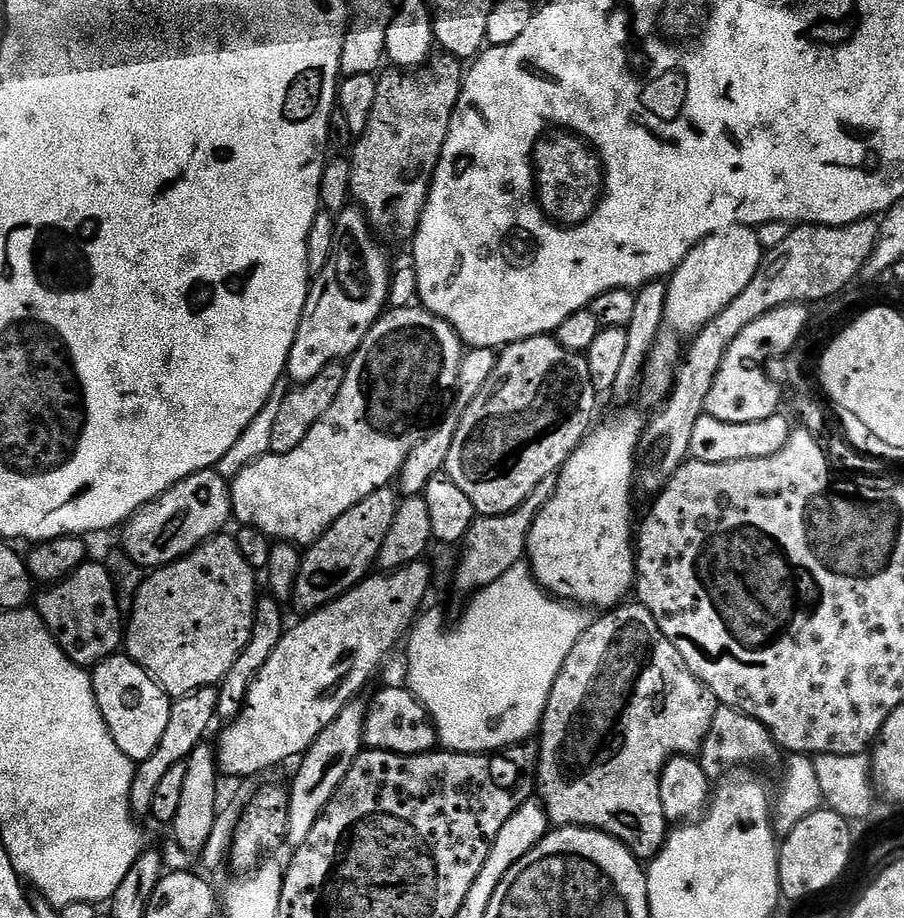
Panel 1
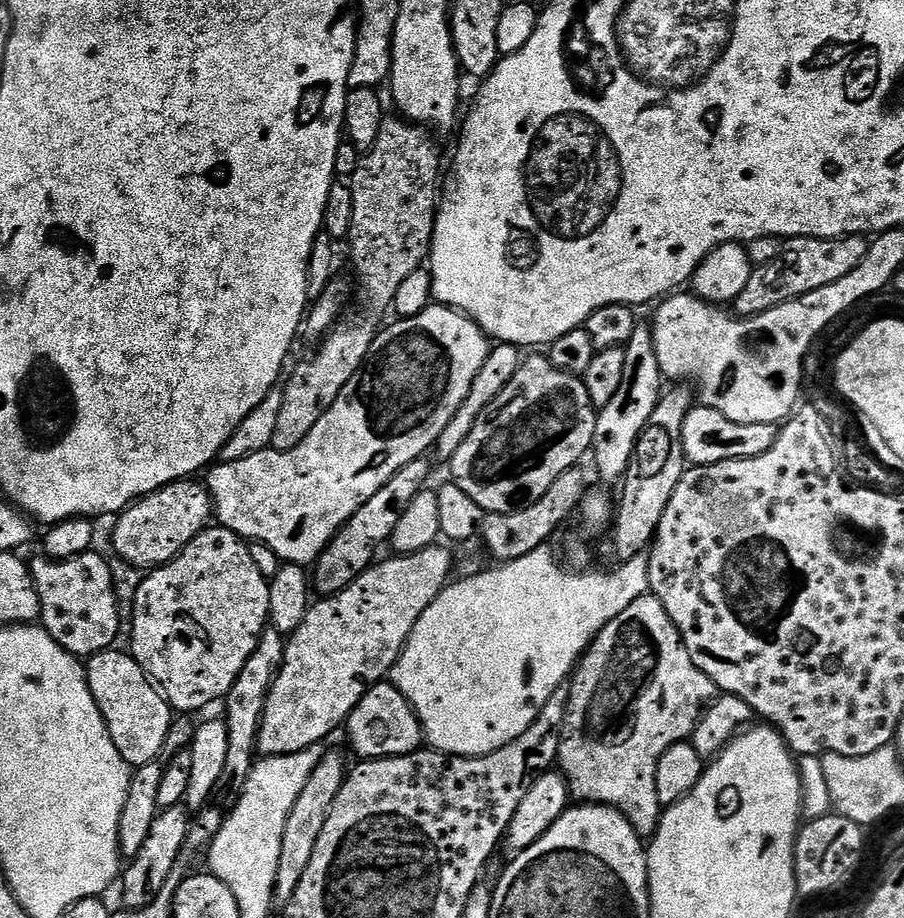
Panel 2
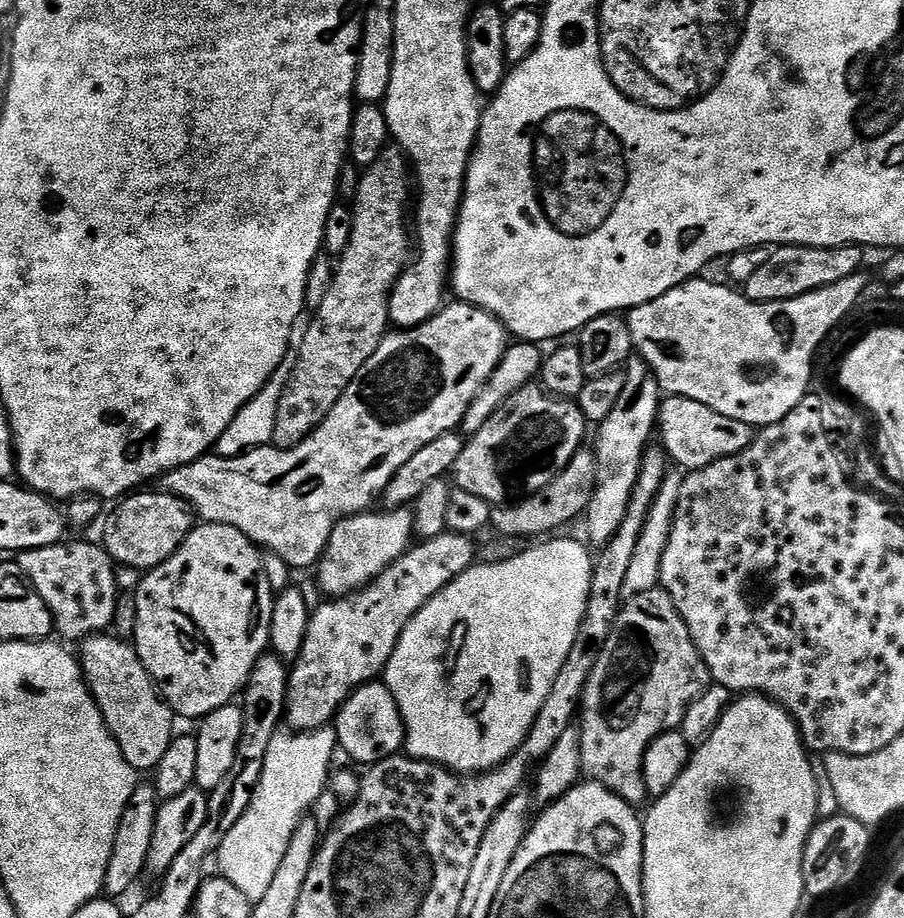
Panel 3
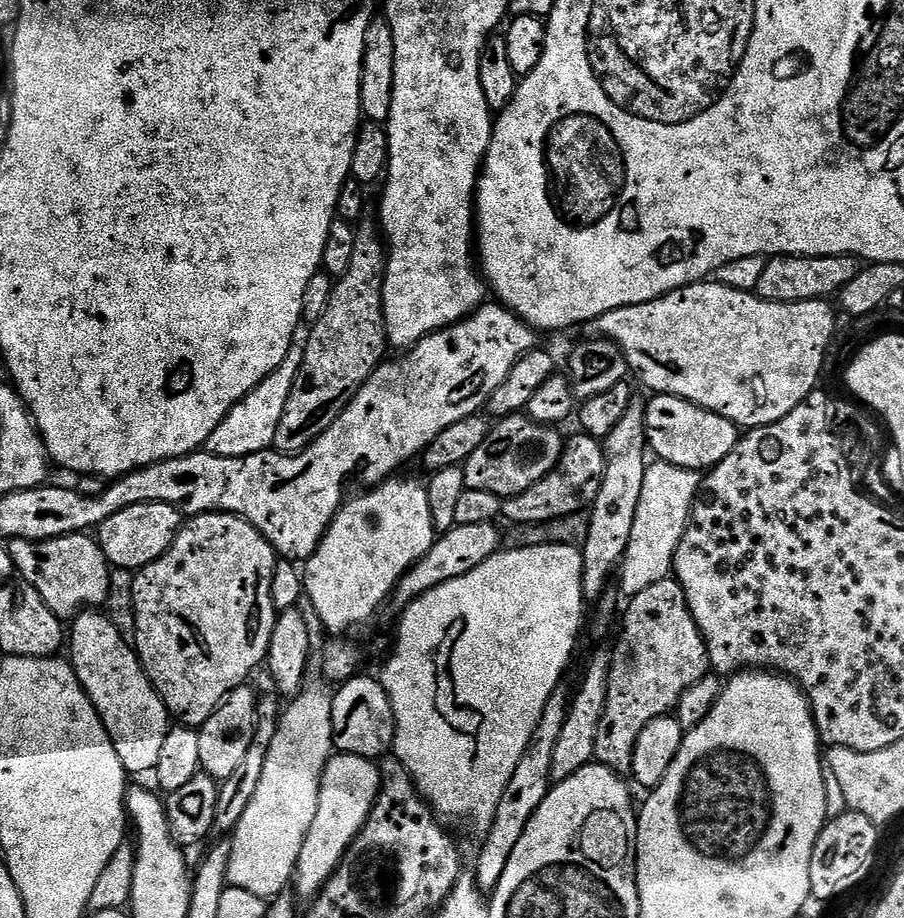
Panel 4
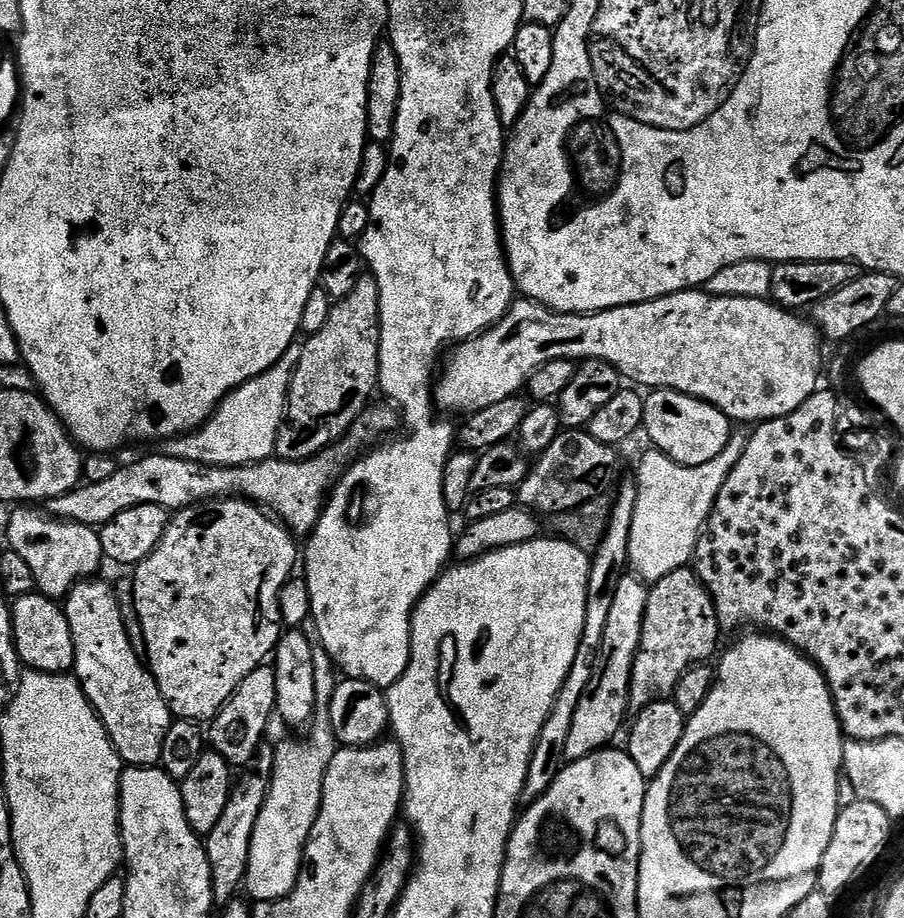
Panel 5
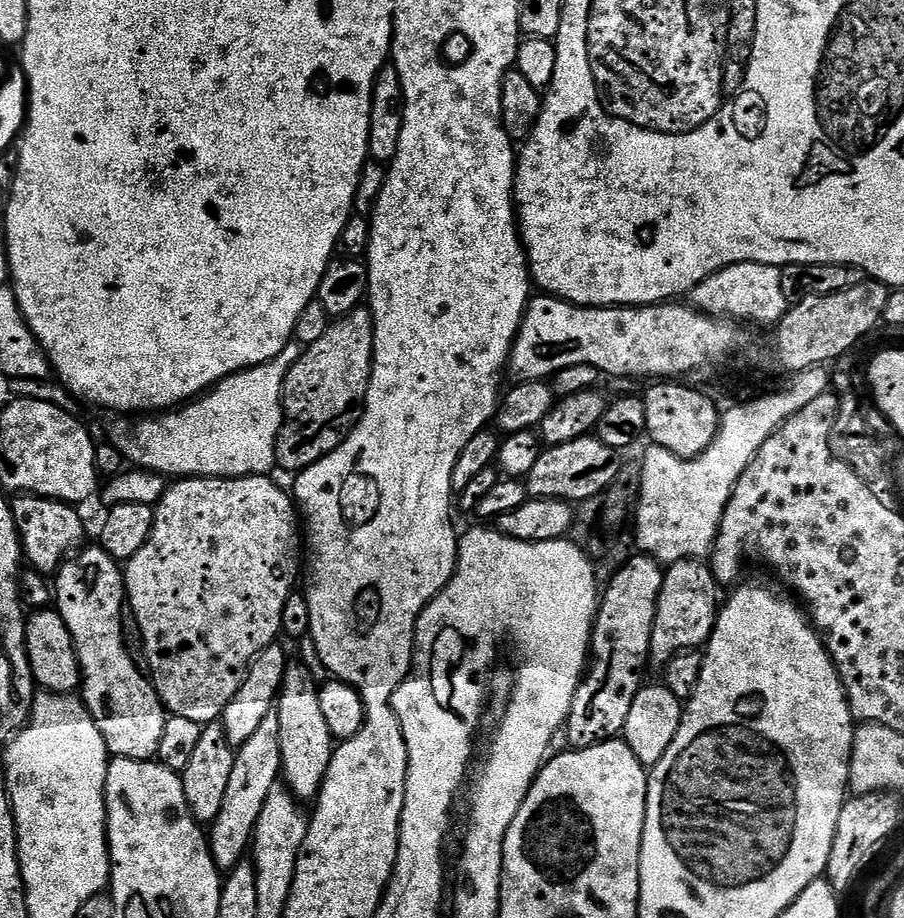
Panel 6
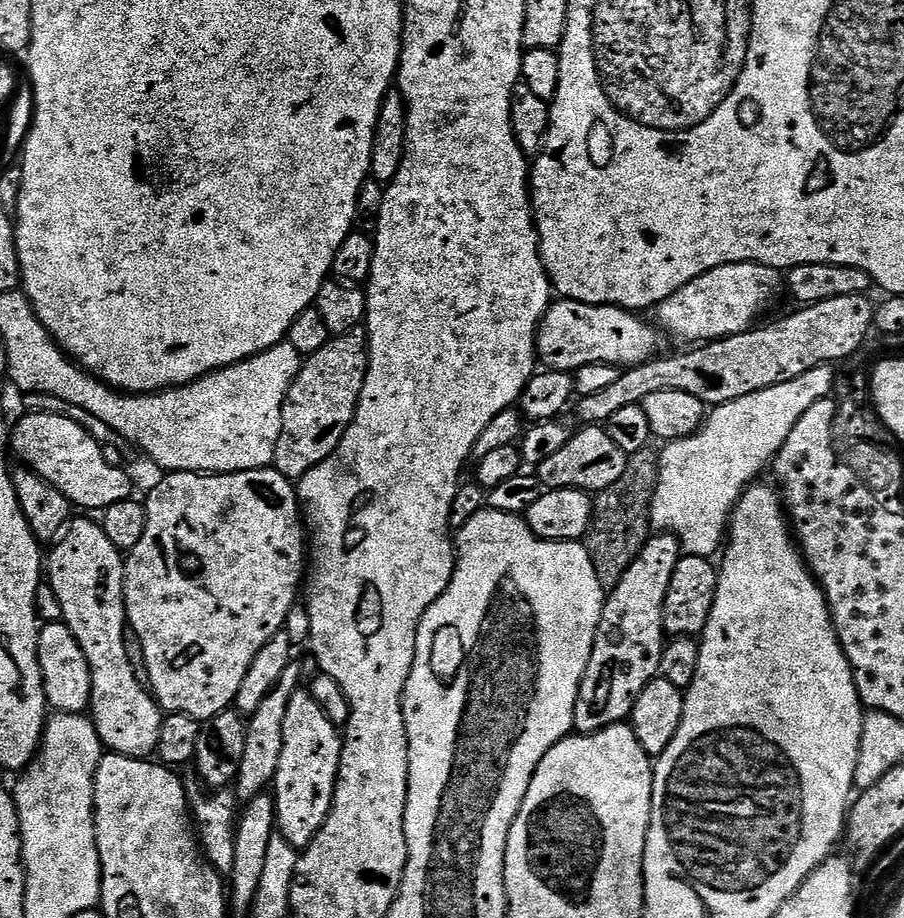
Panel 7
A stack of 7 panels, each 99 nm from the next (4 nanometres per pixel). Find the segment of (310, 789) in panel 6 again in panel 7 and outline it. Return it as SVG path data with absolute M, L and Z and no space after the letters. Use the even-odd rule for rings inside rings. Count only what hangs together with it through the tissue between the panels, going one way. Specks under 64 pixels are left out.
M296 691L294 698L290 698L286 723L282 726L282 758L278 758L274 799L279 835L284 836L286 842L293 844L297 850L308 847L330 814L340 769L341 743L341 729L326 718L311 691Z

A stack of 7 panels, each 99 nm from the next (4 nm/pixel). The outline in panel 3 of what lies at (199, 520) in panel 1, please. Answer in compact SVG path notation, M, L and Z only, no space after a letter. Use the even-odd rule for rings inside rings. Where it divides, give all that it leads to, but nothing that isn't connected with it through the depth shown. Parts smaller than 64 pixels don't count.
M137 490L123 497L115 505L117 508L113 512L111 509L103 521L105 524L102 547L117 565L125 568L157 568L174 555L194 527L194 513L186 501L179 500L177 496L163 490L144 491L148 490Z

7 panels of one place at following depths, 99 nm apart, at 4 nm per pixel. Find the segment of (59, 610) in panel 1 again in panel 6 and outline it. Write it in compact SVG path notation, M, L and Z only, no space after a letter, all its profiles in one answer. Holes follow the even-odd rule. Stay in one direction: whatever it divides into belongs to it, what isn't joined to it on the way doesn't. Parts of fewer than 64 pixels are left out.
M20 494L11 501L16 529L20 535L22 556L33 569L52 574L85 543L84 520L77 509L62 500L45 500L42 496Z

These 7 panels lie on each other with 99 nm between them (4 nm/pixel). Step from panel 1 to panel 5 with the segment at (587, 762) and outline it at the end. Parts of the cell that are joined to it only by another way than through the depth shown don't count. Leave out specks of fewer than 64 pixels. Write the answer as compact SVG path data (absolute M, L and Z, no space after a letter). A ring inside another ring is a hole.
M691 567L679 568L674 570L674 574L666 574L665 576L659 577L655 581L657 584L653 586L648 592L648 601L644 604L644 621L640 624L640 649L635 649L634 655L631 657L630 663L632 666L632 680L630 681L630 688L628 690L628 702L633 709L639 710L644 708L647 704L653 704L655 700L666 700L671 697L672 693L675 692L678 682L682 678L682 674L686 674L686 670L690 670L696 664L702 664L711 661L717 655L716 643L720 640L722 635L722 629L719 623L716 621L715 608L712 605L712 597L707 588L704 587L700 582L700 577Z

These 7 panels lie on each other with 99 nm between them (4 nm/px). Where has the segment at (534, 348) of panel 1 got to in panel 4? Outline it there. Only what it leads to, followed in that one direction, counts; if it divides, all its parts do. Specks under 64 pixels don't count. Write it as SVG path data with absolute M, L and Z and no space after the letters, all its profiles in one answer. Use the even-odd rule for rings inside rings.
M527 414L503 417L491 425L486 442L482 442L482 446L478 446L462 466L465 488L490 490L490 494L498 494L502 498L530 490L534 482L546 478L550 470L556 468L565 441L560 431L559 427L531 420Z

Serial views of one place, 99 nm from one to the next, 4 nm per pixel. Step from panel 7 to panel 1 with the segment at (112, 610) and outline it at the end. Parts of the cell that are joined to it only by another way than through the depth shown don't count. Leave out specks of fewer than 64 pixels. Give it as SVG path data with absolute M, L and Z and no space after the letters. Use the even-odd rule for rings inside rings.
M127 654L107 656L102 663L91 669L90 675L98 710L102 710L102 718L110 730L110 738L118 742L118 750L122 750L122 754L134 762L150 758L150 754L158 750L162 733L170 723L170 697Z

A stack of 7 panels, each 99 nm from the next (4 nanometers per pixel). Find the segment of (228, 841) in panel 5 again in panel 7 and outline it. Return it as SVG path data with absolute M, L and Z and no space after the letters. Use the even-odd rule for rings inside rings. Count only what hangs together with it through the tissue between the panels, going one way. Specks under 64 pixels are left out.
M293 662L282 670L282 678L274 682L270 694L262 698L262 706L250 714L247 721L246 750L242 753L242 766L238 766L234 791L237 801L253 800L258 794L268 792L270 785L276 779L278 758L282 758L282 726L286 723L286 709L290 706L290 698L301 687L299 663Z

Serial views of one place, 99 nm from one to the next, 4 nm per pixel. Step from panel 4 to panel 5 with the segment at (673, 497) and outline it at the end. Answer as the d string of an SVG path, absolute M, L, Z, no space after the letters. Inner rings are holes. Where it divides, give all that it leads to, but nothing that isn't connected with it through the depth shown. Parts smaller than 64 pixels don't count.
M733 434L726 450L722 450L718 458L710 458L710 462L702 466L682 466L674 463L669 456L648 450L641 458L640 469L634 477L636 505L634 522L630 530L629 561L636 562L639 558L640 544L652 544L652 560L656 563L657 577L674 574L674 570L687 568L693 563L704 523L712 513L722 482L742 456L744 441L743 435Z

